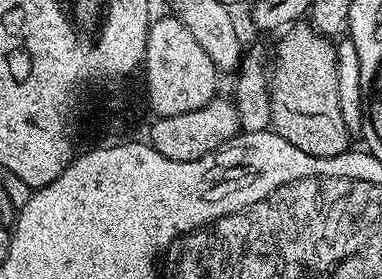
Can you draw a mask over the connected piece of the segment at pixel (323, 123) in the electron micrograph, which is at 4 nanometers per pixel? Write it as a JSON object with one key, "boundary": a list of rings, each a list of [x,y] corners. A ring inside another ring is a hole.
{"boundary":[[[296,23],[282,34],[279,50],[275,53],[275,69],[270,70],[271,83],[271,129],[281,139],[293,143],[305,155],[336,157],[348,152],[349,134],[341,119],[340,96],[338,95],[337,55],[332,38],[322,37],[310,23]]]}

